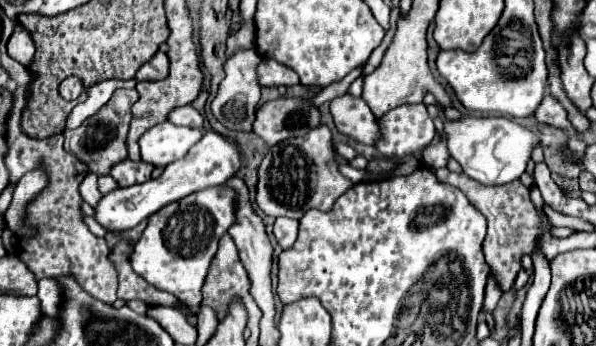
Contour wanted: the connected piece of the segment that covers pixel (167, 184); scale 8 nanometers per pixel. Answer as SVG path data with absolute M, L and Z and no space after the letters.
M208 129L204 133L204 137L186 153L186 157L170 163L158 179L150 179L146 183L132 185L132 187L118 187L118 189L102 195L102 199L94 207L94 219L106 231L132 229L140 221L148 219L152 213L160 211L168 203L180 201L194 191L222 185L226 179L230 179L238 171L238 167L240 167L238 149L230 141L226 141L220 133L216 133L214 129Z

